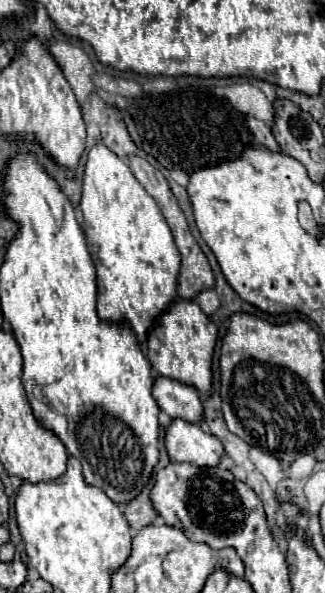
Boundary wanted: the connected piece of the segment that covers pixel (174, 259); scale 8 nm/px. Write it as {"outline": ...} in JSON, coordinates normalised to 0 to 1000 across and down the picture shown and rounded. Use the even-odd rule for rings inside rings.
{"outline":[[[289,245],[271,258],[271,272],[258,282],[258,298],[252,298],[252,336],[246,336],[246,352],[258,363],[258,393],[265,393],[265,410],[271,410],[271,423],[283,430],[289,440],[289,454],[295,454],[295,484],[302,484],[302,531],[326,541],[375,541],[388,538],[412,562],[425,565],[425,575],[443,578],[449,575],[449,548],[462,548],[462,535],[474,535],[474,528],[486,528],[486,521],[511,521],[511,508],[523,508],[523,501],[542,501],[548,494],[535,494],[535,460],[548,460],[548,420],[535,420],[535,400],[523,400],[523,383],[511,379],[498,359],[486,359],[486,346],[474,346],[474,336],[449,325],[449,319],[437,319],[437,312],[425,312],[425,302],[406,295],[394,275],[382,268],[369,268],[357,258],[345,258],[326,245]]]}

